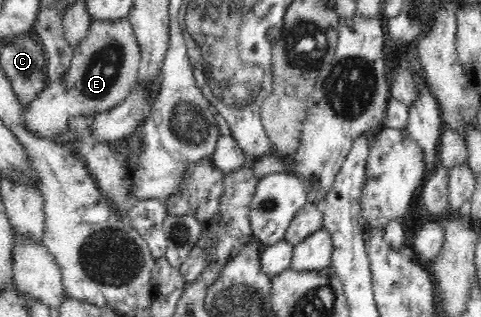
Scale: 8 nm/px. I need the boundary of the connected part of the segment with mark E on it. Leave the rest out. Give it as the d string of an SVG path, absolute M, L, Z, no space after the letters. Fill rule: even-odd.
M129 17L120 19L120 21L105 21L104 19L91 21L88 37L74 49L72 65L68 73L63 76L61 83L48 83L36 99L28 107L23 108L22 118L24 118L25 125L37 137L51 140L52 137L58 137L60 133L68 130L66 125L71 121L70 117L86 115L91 118L96 113L110 111L122 103L137 85L140 63L141 47L137 42Z

